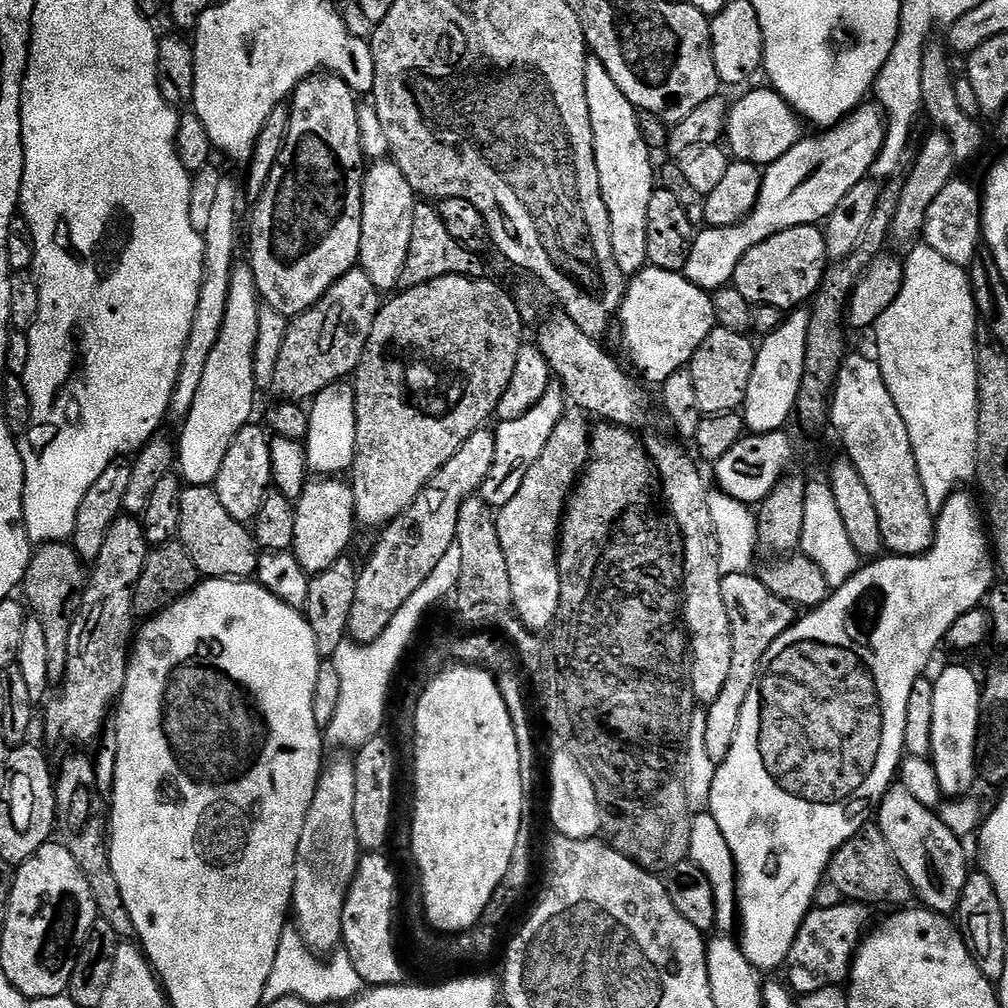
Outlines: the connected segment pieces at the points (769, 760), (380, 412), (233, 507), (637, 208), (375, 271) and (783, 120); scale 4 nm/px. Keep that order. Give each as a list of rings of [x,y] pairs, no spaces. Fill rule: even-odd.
[[[964,490],[953,492],[946,506],[935,517],[936,536],[932,545],[921,556],[885,555],[873,559],[857,568],[851,578],[841,588],[835,589],[816,608],[801,615],[796,623],[791,624],[784,633],[766,650],[756,675],[754,686],[750,686],[750,694],[746,694],[746,706],[742,706],[742,718],[738,718],[738,734],[734,734],[734,746],[730,746],[730,754],[718,765],[716,777],[707,789],[707,811],[718,822],[718,830],[722,830],[722,838],[730,846],[730,854],[736,863],[736,902],[738,905],[738,943],[746,958],[756,967],[757,972],[767,974],[775,968],[783,969],[788,963],[790,946],[794,946],[794,938],[816,904],[816,893],[820,891],[826,880],[828,863],[835,852],[854,834],[858,834],[869,823],[871,814],[879,805],[880,799],[888,793],[897,779],[901,761],[906,756],[904,735],[906,734],[906,702],[910,702],[910,690],[916,680],[925,675],[928,663],[936,652],[939,644],[945,643],[950,626],[962,614],[972,608],[981,607],[994,587],[998,576],[998,568],[994,563],[994,552],[990,547],[990,536],[982,519],[981,509]],[[867,592],[884,592],[884,605],[876,616],[876,625],[869,632],[863,632],[856,621],[856,607],[864,600]]]
[[[443,276],[397,291],[388,298],[393,300],[385,299],[381,303],[354,373],[356,453],[350,483],[357,525],[380,530],[395,516],[400,516],[422,489],[440,475],[442,466],[454,458],[458,446],[462,446],[474,430],[485,427],[488,419],[493,419],[498,398],[502,398],[506,386],[510,386],[510,374],[514,374],[514,362],[518,362],[525,339],[525,321],[511,294],[488,279]]]
[[[249,422],[234,434],[234,442],[230,442],[230,450],[226,450],[226,458],[222,458],[222,466],[218,469],[218,478],[214,485],[222,507],[230,513],[239,524],[248,524],[255,520],[266,494],[273,487],[270,462],[270,436],[256,422]]]
[[[594,58],[589,59],[586,66],[586,102],[590,106],[590,126],[594,134],[594,150],[596,165],[600,179],[600,193],[606,202],[606,210],[610,214],[610,242],[614,246],[614,262],[625,278],[631,278],[648,264],[646,254],[646,210],[650,206],[650,198],[658,187],[658,176],[652,173],[653,153],[643,141],[642,130],[639,129],[638,109],[634,107],[618,90],[614,78],[606,71],[606,66]]]
[[[376,162],[365,171],[362,190],[362,246],[358,267],[381,294],[391,293],[400,284],[400,276],[408,264],[412,209],[417,203],[418,194],[404,177],[399,164]]]
[[[771,87],[756,88],[748,92],[728,110],[726,148],[736,160],[747,160],[750,164],[767,166],[773,164],[786,150],[790,150],[802,139],[802,120],[789,104]]]

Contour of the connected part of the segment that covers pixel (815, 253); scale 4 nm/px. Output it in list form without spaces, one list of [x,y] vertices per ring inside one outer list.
[[[814,224],[794,226],[774,234],[774,238],[766,238],[766,242],[758,242],[758,246],[749,250],[742,262],[738,262],[732,284],[749,305],[765,304],[793,310],[816,295],[829,263],[823,231]]]

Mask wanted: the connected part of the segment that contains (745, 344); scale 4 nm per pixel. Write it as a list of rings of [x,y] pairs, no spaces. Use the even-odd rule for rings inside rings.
[[[715,327],[692,355],[690,371],[694,378],[694,390],[698,394],[698,406],[705,416],[723,412],[740,412],[746,398],[746,390],[753,373],[757,345],[753,337],[729,328]]]

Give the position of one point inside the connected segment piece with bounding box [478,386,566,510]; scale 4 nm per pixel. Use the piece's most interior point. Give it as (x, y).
(519, 441)

